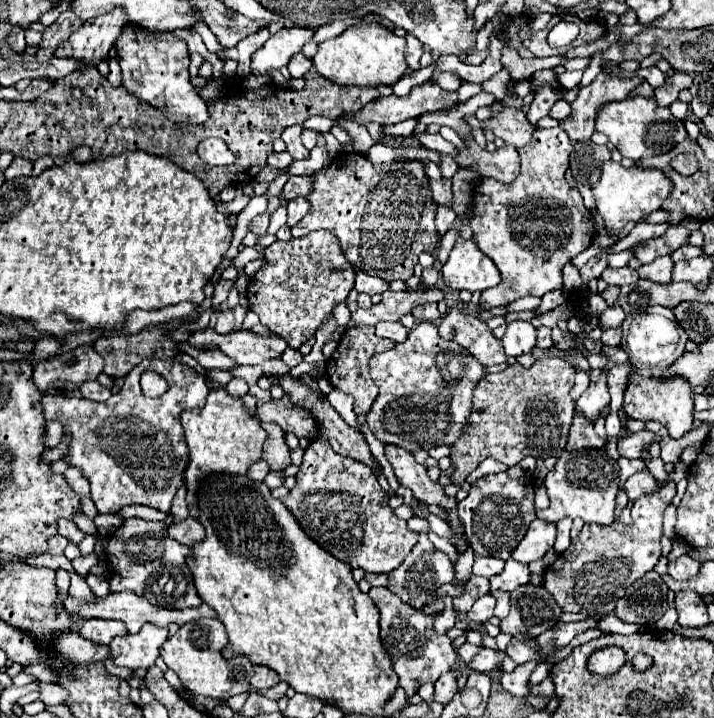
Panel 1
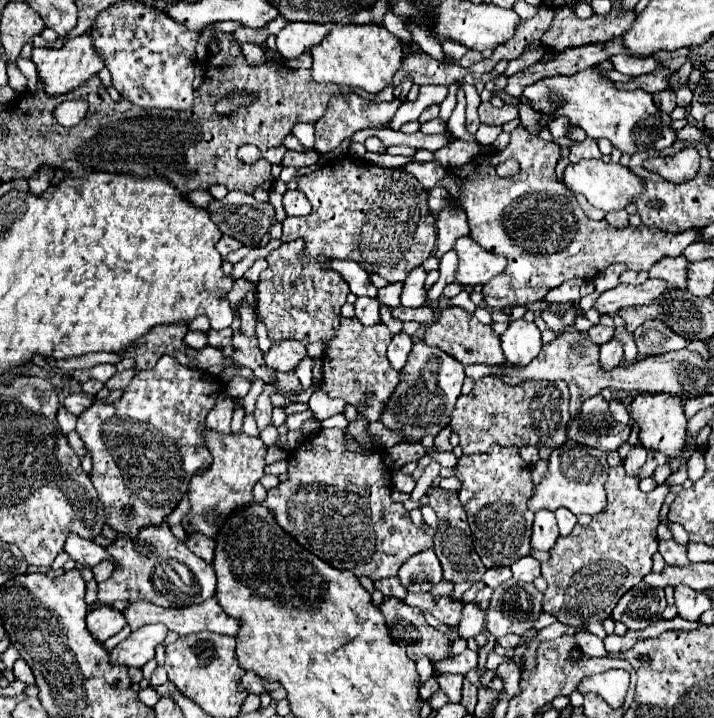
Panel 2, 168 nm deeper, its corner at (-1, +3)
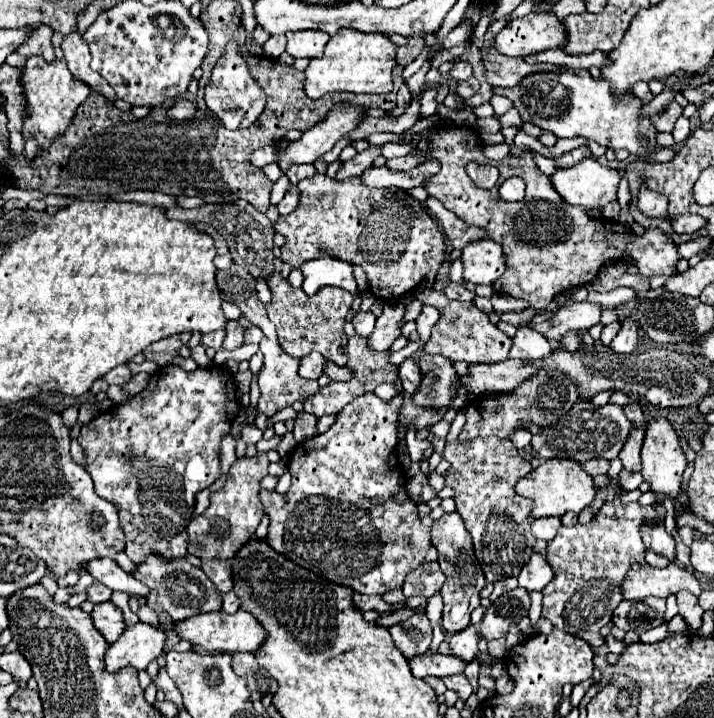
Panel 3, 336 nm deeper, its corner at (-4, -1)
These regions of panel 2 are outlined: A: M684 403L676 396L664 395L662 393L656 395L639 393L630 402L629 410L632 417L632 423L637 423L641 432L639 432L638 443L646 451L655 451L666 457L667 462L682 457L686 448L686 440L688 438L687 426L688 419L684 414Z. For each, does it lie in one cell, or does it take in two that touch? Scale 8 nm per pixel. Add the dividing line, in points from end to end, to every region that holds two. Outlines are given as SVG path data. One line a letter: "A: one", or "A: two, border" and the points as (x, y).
A: one

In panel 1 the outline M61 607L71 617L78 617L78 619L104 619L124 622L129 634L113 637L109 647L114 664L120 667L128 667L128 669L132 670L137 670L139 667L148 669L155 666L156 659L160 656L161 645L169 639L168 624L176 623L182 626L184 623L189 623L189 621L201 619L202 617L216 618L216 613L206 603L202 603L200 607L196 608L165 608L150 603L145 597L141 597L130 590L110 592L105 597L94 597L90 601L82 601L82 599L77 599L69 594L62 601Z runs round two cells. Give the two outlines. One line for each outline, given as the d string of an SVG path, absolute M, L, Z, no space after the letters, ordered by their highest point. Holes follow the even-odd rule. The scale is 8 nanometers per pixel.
M130 590L110 592L105 597L94 597L90 599L90 601L82 601L82 599L77 599L69 594L65 600L62 601L61 607L64 608L71 617L78 617L78 619L104 619L124 622L129 634L140 631L140 628L147 622L153 623L153 625L158 627L167 628L167 625L171 623L182 626L184 623L189 623L189 621L201 619L202 617L216 618L216 613L210 606L206 605L206 603L202 603L200 607L196 608L165 608L150 603L145 597L141 597L137 595L136 592Z
M147 622L134 634L113 637L109 647L114 664L132 670L152 668L161 645L169 639L168 633L168 628Z

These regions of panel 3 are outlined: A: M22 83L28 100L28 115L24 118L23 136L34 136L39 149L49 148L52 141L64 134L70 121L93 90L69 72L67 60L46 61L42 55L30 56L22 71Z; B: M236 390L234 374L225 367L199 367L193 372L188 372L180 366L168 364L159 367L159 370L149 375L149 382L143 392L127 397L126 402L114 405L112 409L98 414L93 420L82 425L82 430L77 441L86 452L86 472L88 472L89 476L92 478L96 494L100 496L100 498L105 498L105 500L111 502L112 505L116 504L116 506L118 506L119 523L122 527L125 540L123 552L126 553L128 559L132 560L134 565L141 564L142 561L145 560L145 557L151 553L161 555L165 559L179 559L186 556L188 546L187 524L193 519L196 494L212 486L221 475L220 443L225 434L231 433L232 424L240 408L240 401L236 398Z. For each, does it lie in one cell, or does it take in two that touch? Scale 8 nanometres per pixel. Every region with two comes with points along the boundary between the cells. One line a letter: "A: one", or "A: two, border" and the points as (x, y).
A: one
B: one

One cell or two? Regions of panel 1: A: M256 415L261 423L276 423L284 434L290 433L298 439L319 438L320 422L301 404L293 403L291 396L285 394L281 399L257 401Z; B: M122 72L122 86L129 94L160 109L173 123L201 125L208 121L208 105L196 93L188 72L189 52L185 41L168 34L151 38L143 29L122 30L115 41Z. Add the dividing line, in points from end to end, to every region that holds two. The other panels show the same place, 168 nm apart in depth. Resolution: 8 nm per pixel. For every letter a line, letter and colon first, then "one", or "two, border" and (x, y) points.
A: one
B: one

